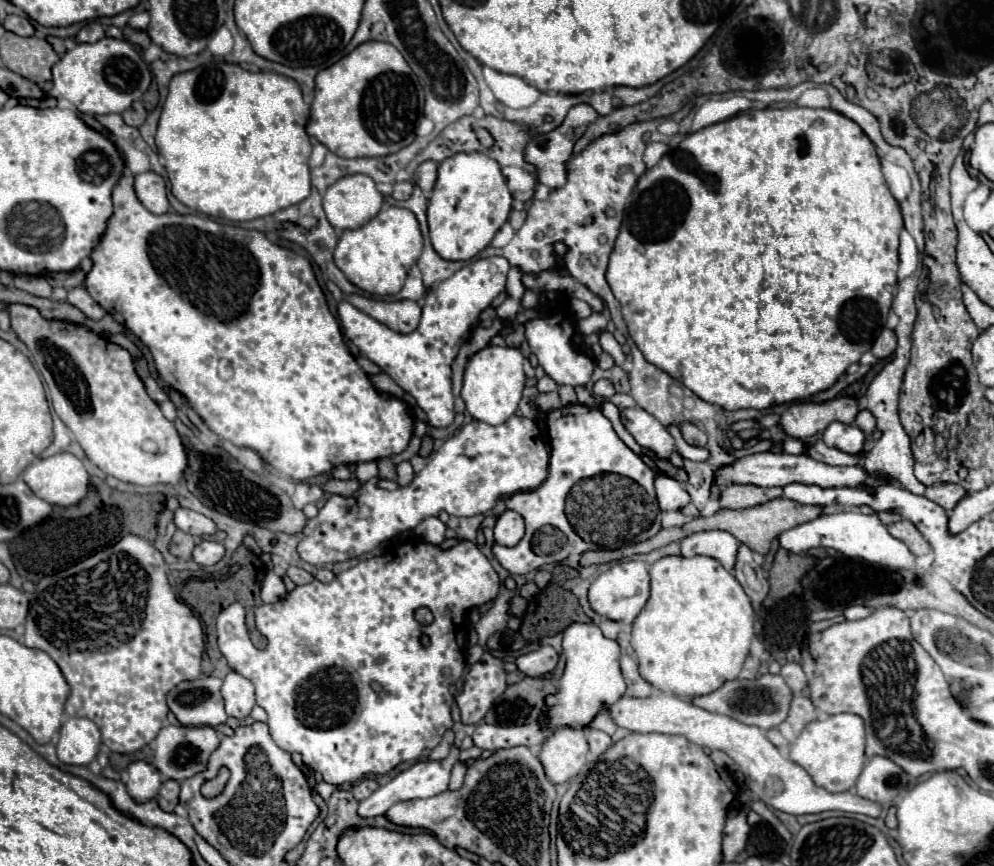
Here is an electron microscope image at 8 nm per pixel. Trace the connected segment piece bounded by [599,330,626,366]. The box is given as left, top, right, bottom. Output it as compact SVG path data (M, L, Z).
M601 330L599 334L599 344L604 352L612 354L616 366L622 366L622 362L624 362L626 356L622 351L622 346L618 343L612 333Z

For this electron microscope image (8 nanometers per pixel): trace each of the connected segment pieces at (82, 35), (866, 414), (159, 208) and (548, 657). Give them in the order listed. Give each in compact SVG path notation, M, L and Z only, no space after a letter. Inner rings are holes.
M88 22L80 28L80 32L76 34L76 42L98 42L104 36L104 28L98 22Z
M862 410L862 412L856 416L854 424L856 424L864 434L870 434L870 432L876 428L876 418L872 416L870 410Z
M144 172L134 178L134 190L138 200L152 212L152 214L166 214L170 210L166 198L166 182L156 172Z
M542 646L536 652L530 652L530 654L516 658L518 670L524 672L526 676L532 676L532 678L538 678L538 676L552 672L556 662L558 662L558 652L552 646Z

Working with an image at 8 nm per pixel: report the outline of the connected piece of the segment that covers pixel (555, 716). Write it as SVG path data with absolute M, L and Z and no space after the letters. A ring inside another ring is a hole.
M570 624L564 630L562 648L566 668L560 678L560 688L546 696L546 728L550 732L560 726L586 728L604 708L618 702L626 692L626 682L620 670L620 646L616 640L606 638L596 624Z

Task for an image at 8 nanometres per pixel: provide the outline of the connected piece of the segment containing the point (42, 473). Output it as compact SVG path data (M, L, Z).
M68 452L32 462L22 472L22 480L30 484L36 496L42 496L42 500L52 506L74 506L88 492L88 472L84 464Z

